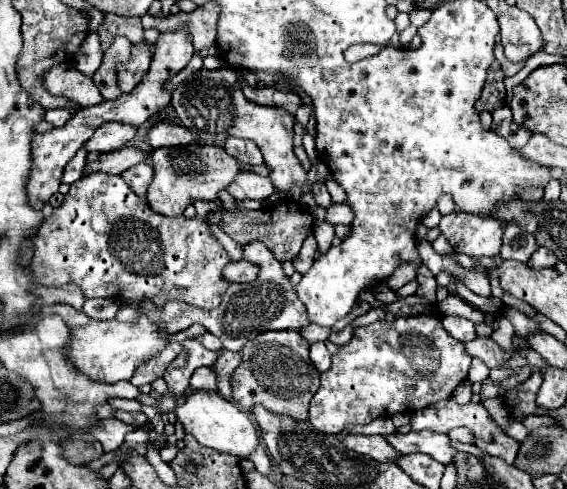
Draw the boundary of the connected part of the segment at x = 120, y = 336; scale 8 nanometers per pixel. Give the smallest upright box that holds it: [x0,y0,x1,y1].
[44,306,170,384]

